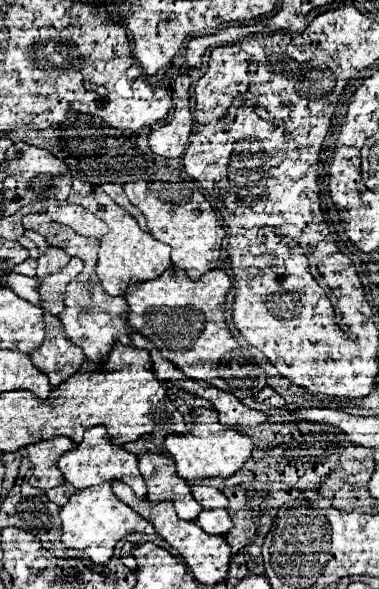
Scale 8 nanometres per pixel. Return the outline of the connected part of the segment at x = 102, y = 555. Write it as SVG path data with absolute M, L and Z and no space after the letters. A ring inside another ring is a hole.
M99 484L93 488L79 490L69 498L69 502L61 508L61 520L63 520L63 536L61 542L65 548L79 550L87 560L93 564L107 564L113 556L115 544L123 540L127 534L143 532L143 534L157 534L153 524L141 518L137 512L133 512L127 504L123 504L111 490L111 484Z

